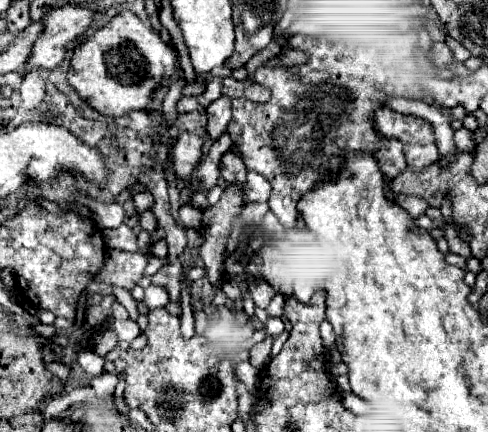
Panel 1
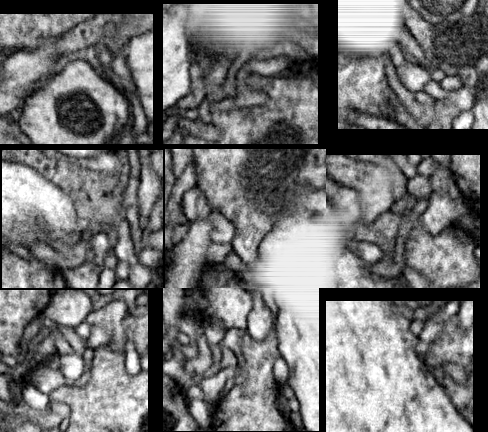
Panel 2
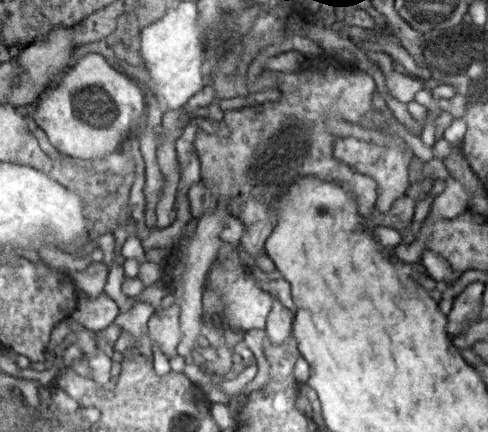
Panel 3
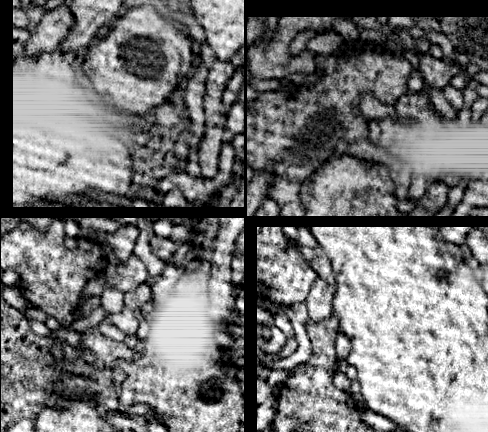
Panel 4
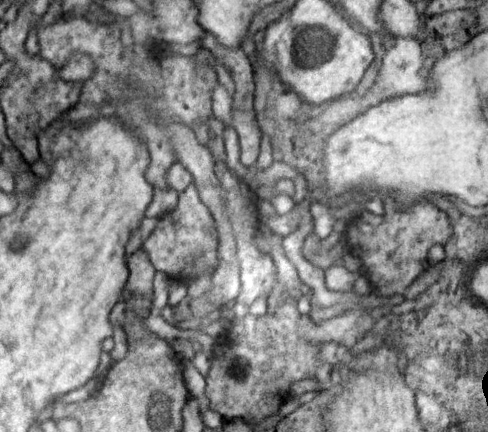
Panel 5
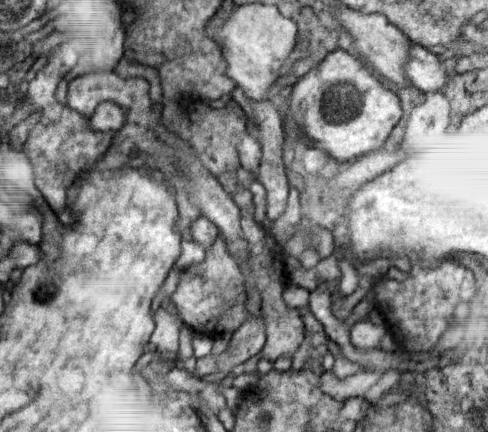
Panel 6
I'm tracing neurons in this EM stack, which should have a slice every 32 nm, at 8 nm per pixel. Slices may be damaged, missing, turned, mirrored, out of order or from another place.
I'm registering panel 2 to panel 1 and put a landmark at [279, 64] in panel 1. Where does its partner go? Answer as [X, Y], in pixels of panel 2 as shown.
[233, 104]

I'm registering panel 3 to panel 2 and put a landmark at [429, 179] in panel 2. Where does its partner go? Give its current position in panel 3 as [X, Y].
[443, 162]

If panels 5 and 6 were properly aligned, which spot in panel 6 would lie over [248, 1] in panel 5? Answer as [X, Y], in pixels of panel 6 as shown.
[278, 55]

